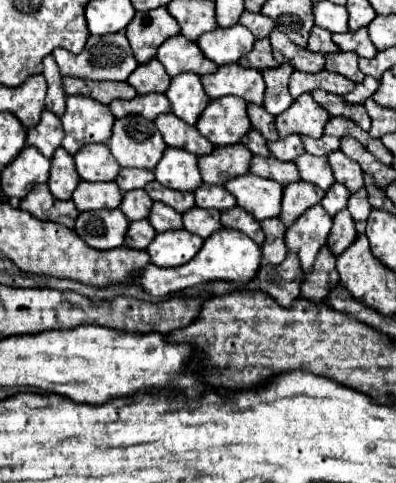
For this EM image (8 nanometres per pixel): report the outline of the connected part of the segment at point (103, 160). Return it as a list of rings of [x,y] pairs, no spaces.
[[[86,144],[74,154],[76,170],[82,180],[106,182],[118,176],[118,162],[110,154],[106,144]]]

